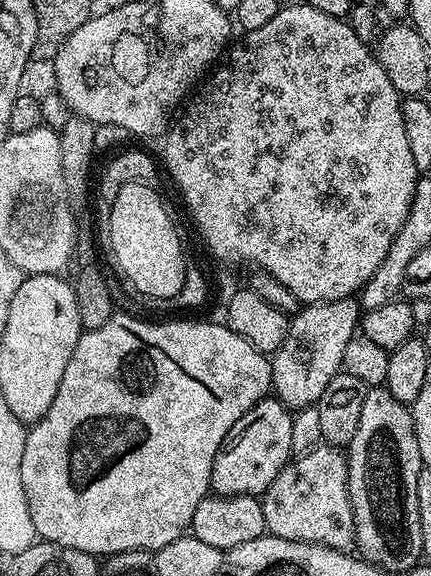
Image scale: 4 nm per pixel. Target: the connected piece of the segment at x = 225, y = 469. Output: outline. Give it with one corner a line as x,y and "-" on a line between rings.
266,395
262,401
255,403
235,427
223,439
219,451
215,455
215,463
211,467
211,479
209,488
218,497
256,497
260,498
275,483
279,471
283,471
294,456
291,447
291,423
293,422
293,413
283,402
277,400
276,396

